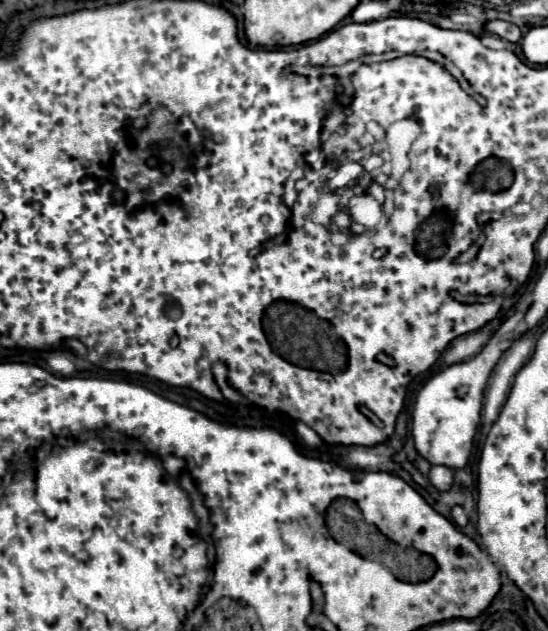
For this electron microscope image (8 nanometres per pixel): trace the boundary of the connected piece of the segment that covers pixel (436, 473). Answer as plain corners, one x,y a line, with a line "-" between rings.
432,467
430,469
430,483
438,491
448,491
452,487
452,479
454,479
454,471
450,467

